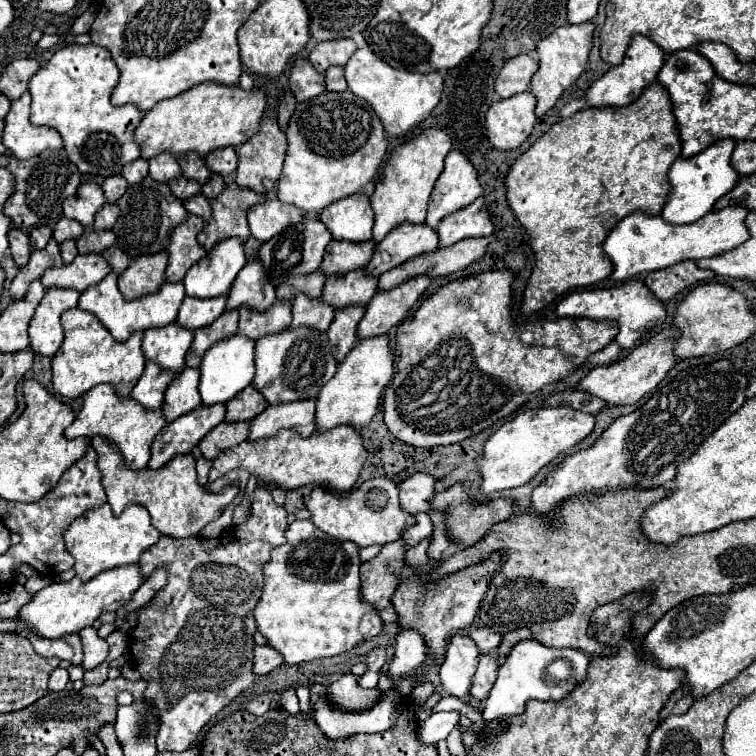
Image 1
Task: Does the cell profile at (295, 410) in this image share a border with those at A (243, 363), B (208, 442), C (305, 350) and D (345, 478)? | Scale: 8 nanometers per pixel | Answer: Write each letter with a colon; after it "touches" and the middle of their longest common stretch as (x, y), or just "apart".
A: apart
B: touches (248, 430)
C: touches (291, 402)
D: touches (278, 435)

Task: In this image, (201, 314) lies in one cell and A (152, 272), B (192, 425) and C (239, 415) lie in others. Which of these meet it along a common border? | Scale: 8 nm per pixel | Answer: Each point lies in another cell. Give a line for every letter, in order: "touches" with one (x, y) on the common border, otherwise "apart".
A: apart
B: apart
C: apart

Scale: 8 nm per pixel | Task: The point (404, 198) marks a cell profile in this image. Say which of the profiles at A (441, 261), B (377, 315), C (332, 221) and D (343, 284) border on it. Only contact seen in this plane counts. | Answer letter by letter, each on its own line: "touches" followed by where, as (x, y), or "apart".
A: apart
B: apart
C: touches (372, 217)
D: apart

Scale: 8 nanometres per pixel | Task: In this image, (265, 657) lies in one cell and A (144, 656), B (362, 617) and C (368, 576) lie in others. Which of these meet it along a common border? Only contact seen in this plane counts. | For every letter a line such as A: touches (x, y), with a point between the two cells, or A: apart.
A: touches (252, 662)
B: touches (276, 651)
C: apart

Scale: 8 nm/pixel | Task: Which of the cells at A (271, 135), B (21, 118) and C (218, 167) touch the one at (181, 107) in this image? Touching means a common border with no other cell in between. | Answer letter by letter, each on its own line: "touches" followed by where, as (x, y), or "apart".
A: touches (252, 135)
B: apart
C: touches (218, 149)

